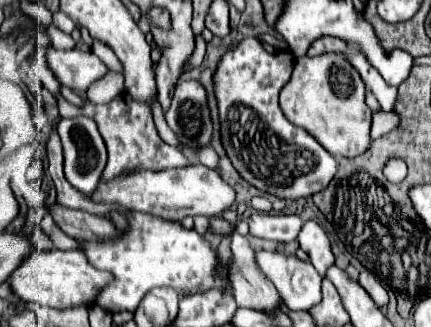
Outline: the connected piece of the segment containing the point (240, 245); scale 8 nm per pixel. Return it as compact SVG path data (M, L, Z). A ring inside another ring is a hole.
M212 216L210 218L210 232L224 238L224 236L230 236L230 250L232 250L232 258L230 258L230 268L228 268L228 278L230 278L230 288L232 288L232 294L236 298L236 304L240 308L254 308L254 310L272 310L278 306L278 292L274 288L274 284L264 276L264 272L260 270L256 258L254 258L254 250L250 248L248 244L248 238L246 236L240 236L234 226L222 218L216 218Z

